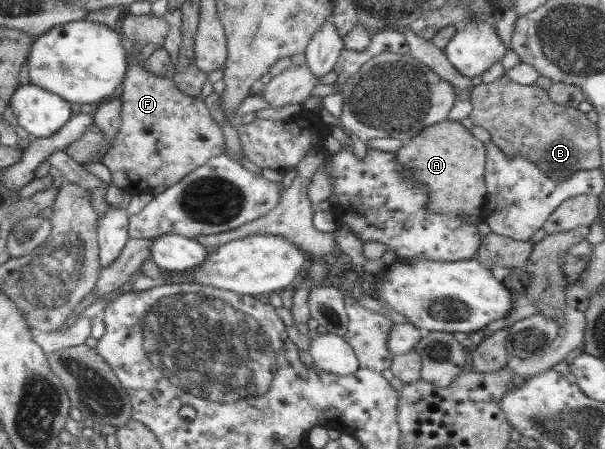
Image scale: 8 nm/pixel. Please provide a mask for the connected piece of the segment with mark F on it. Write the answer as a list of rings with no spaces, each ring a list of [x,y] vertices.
[[[133,44],[132,65],[127,69],[121,91],[121,125],[116,138],[110,143],[102,164],[109,168],[113,186],[119,186],[129,195],[137,195],[152,190],[159,185],[171,187],[181,181],[188,173],[203,166],[211,158],[225,154],[226,139],[223,130],[209,114],[209,108],[199,97],[184,95],[173,80],[166,76],[155,76],[145,68],[145,60],[139,60],[143,49],[141,44]]]

